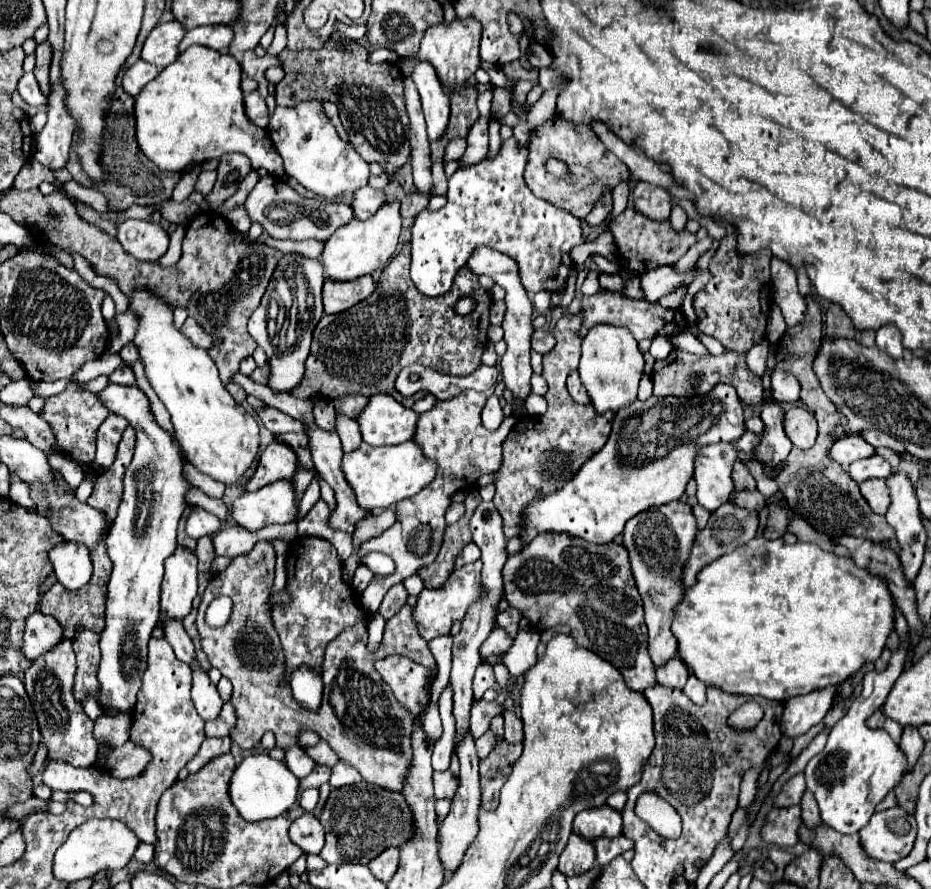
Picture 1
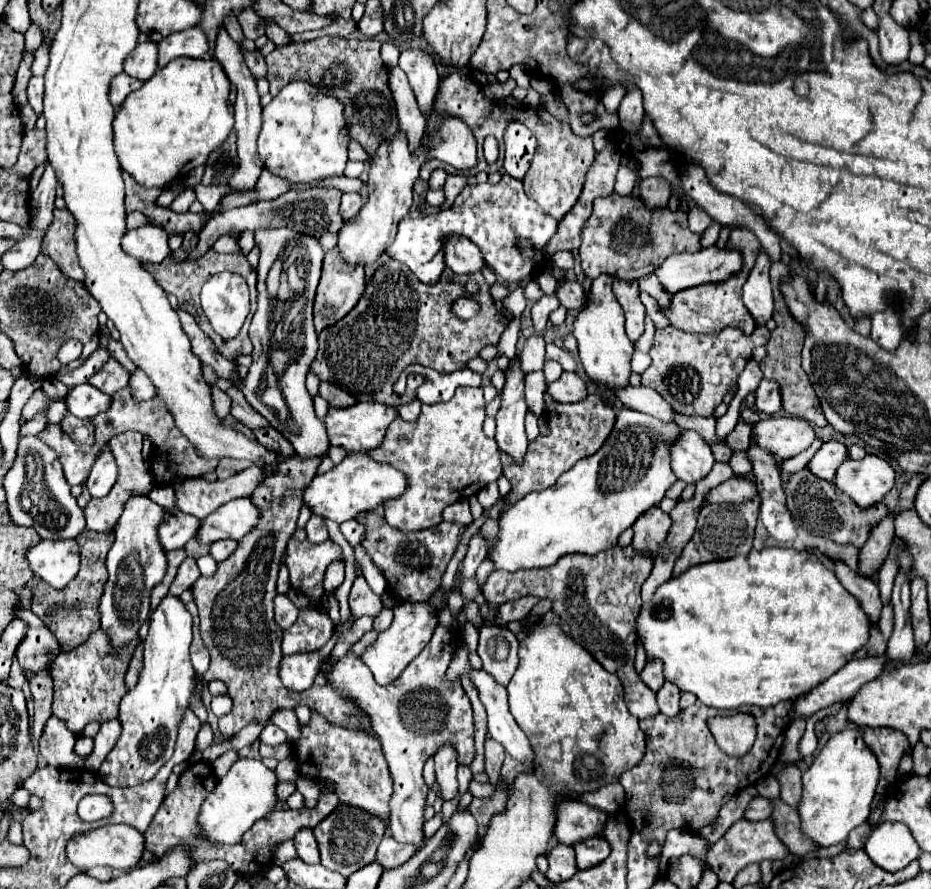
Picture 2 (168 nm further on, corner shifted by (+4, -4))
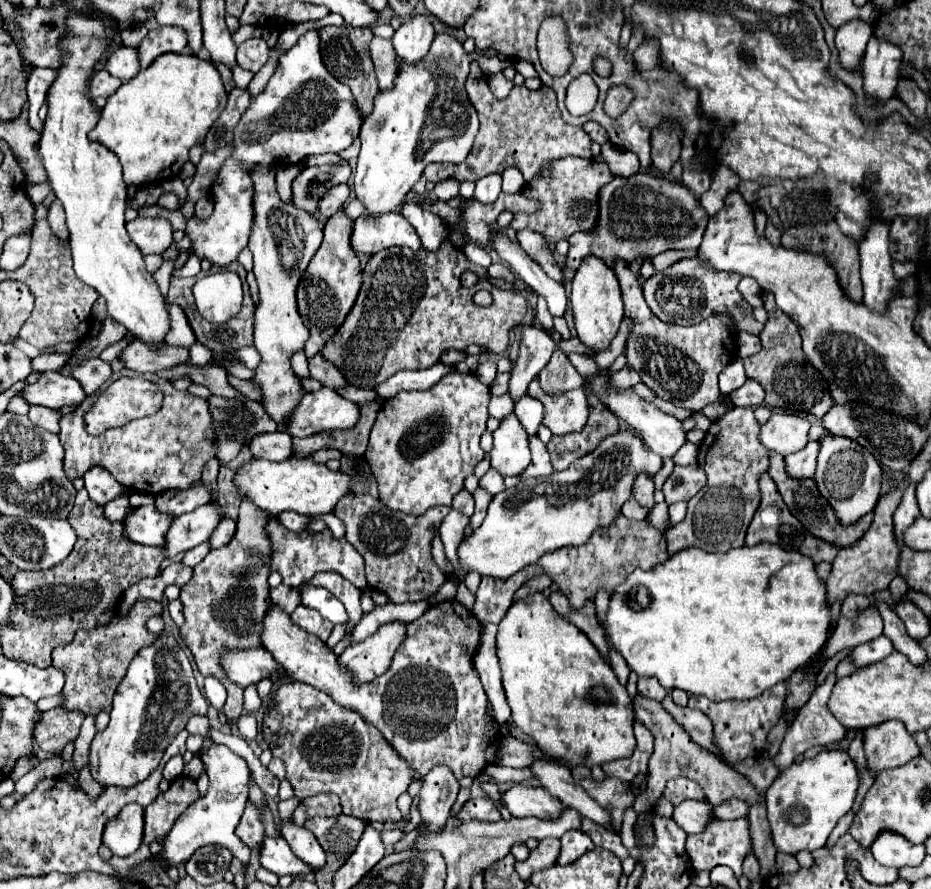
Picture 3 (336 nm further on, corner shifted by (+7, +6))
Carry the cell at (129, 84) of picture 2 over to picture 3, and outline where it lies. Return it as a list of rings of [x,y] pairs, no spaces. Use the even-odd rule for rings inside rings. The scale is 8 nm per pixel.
[[[99,70],[95,74],[95,80],[91,80],[91,98],[95,100],[97,108],[103,108],[107,98],[123,84],[121,78],[111,76],[107,70]]]

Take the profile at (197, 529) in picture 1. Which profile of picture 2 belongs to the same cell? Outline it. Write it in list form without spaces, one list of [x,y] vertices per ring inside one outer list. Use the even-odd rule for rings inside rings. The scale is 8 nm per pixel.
[[[178,508],[166,510],[162,526],[158,526],[158,542],[162,542],[162,550],[170,552],[184,548],[184,544],[194,538],[198,526],[200,526],[198,518],[182,514]]]

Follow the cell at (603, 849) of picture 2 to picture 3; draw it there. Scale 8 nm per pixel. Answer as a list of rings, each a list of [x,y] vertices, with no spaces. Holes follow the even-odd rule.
[[[569,830],[565,832],[565,836],[561,838],[561,854],[559,854],[559,864],[571,864],[577,858],[581,858],[583,854],[591,852],[595,848],[593,840],[589,838],[589,834],[585,834],[583,830]]]

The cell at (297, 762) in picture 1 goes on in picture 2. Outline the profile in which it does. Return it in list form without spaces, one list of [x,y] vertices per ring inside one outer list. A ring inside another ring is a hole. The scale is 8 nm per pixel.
[[[266,724],[264,732],[260,734],[260,742],[268,744],[268,746],[278,746],[284,740],[286,740],[286,734],[278,726],[274,726],[274,724]]]

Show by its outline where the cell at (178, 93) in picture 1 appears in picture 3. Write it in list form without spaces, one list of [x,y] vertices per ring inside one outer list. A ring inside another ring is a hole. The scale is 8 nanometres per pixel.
[[[163,54],[155,60],[155,64],[141,70],[113,96],[109,96],[105,108],[101,110],[99,124],[91,132],[91,140],[99,140],[119,156],[125,184],[143,186],[147,182],[169,180],[177,176],[181,166],[189,160],[189,150],[203,142],[205,134],[221,114],[225,104],[227,94],[213,62],[201,60],[195,54]]]

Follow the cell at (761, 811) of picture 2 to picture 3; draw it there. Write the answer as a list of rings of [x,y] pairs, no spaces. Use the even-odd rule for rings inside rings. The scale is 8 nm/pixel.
[[[731,798],[731,800],[725,800],[723,804],[715,806],[713,816],[717,816],[719,820],[735,820],[735,818],[745,818],[747,810],[749,810],[747,802],[739,800],[739,798]]]

